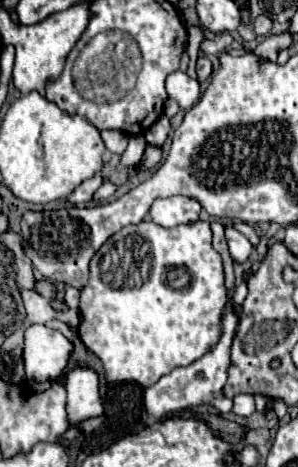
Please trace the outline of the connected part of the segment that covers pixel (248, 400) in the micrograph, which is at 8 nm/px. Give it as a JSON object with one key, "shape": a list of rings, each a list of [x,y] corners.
{"shape":[[[238,394],[234,398],[232,412],[240,414],[240,416],[250,416],[254,412],[254,396],[250,396],[250,394]]]}

